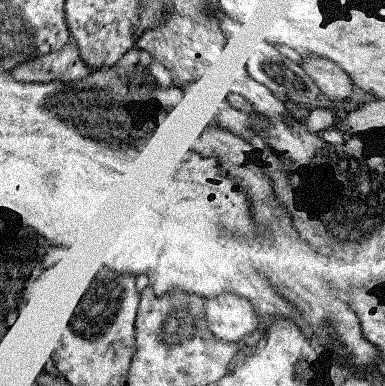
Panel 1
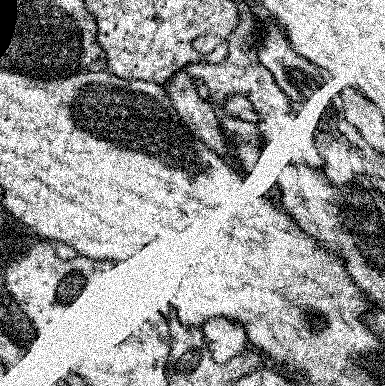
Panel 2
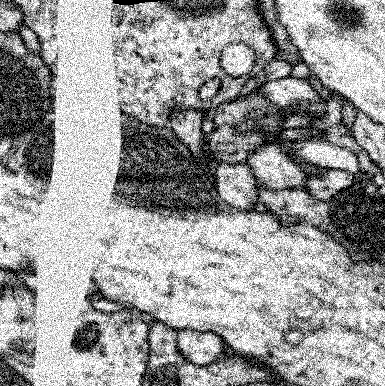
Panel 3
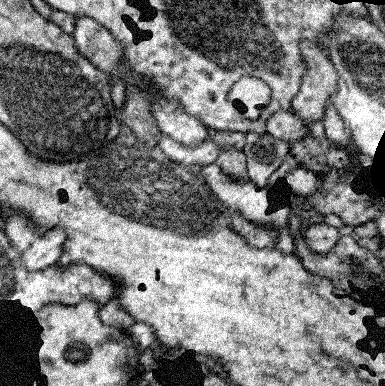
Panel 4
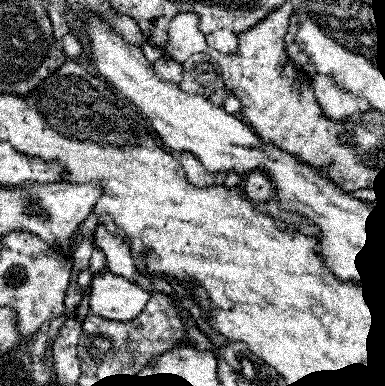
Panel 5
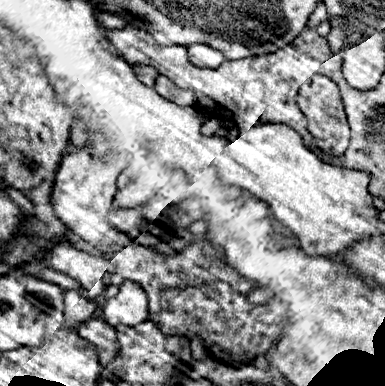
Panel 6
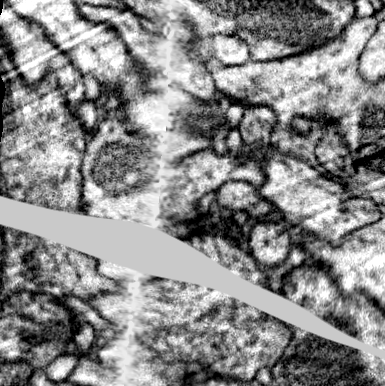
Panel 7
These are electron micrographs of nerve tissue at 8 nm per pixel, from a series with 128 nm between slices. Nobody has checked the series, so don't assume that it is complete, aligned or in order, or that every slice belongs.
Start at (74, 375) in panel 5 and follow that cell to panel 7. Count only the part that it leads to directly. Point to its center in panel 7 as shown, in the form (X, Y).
(91, 374)

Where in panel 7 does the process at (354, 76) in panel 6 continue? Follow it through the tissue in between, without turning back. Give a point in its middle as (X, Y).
(382, 51)

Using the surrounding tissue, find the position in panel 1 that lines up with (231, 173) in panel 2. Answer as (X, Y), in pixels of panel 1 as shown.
(218, 157)

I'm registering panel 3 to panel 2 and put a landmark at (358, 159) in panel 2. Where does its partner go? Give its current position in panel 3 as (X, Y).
(361, 164)

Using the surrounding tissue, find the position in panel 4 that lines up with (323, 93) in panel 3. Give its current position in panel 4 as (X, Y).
(333, 136)

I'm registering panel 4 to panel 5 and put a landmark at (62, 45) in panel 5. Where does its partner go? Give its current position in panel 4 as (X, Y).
(115, 120)

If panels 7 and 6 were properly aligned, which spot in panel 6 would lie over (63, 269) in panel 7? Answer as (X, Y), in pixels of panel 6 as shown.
(50, 241)

